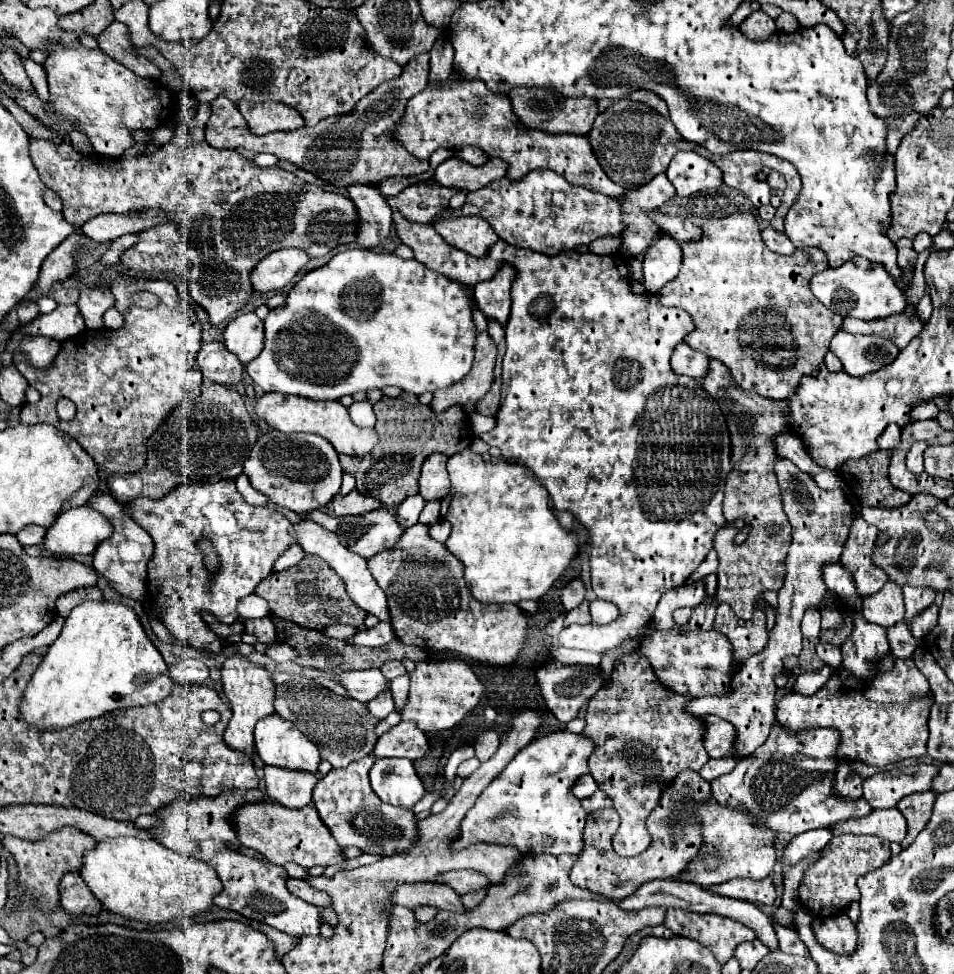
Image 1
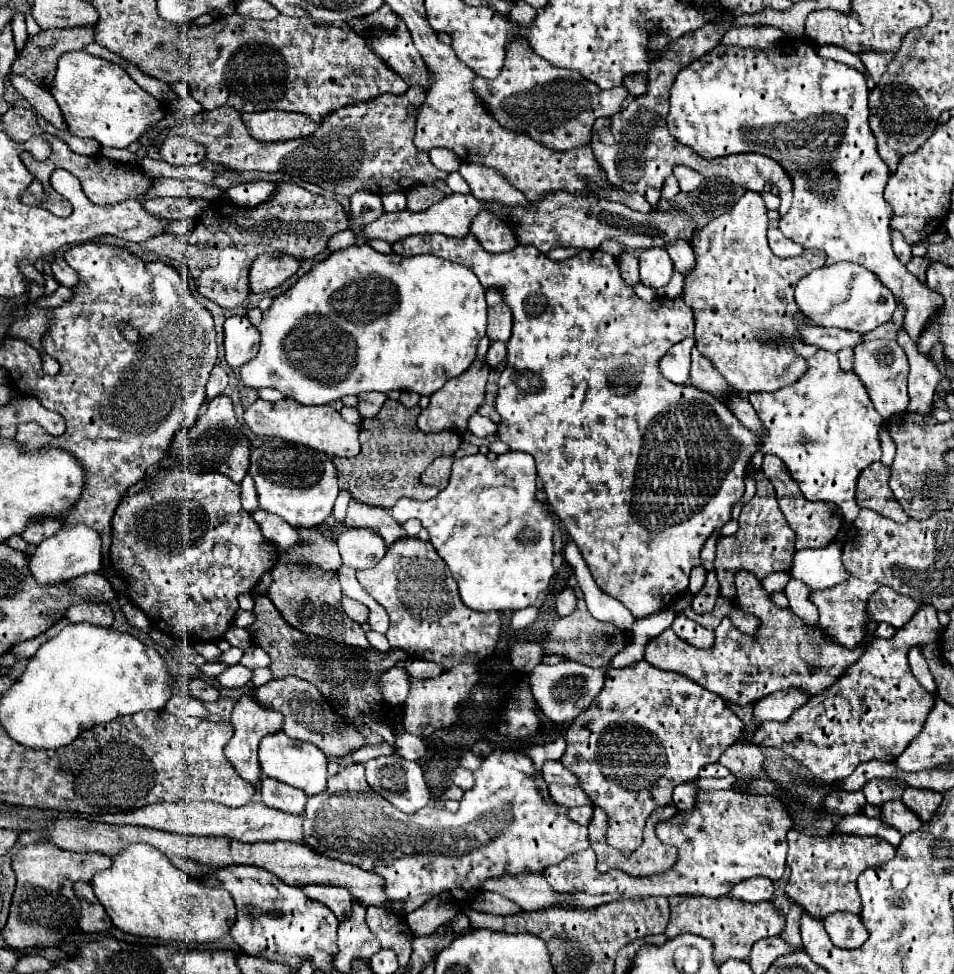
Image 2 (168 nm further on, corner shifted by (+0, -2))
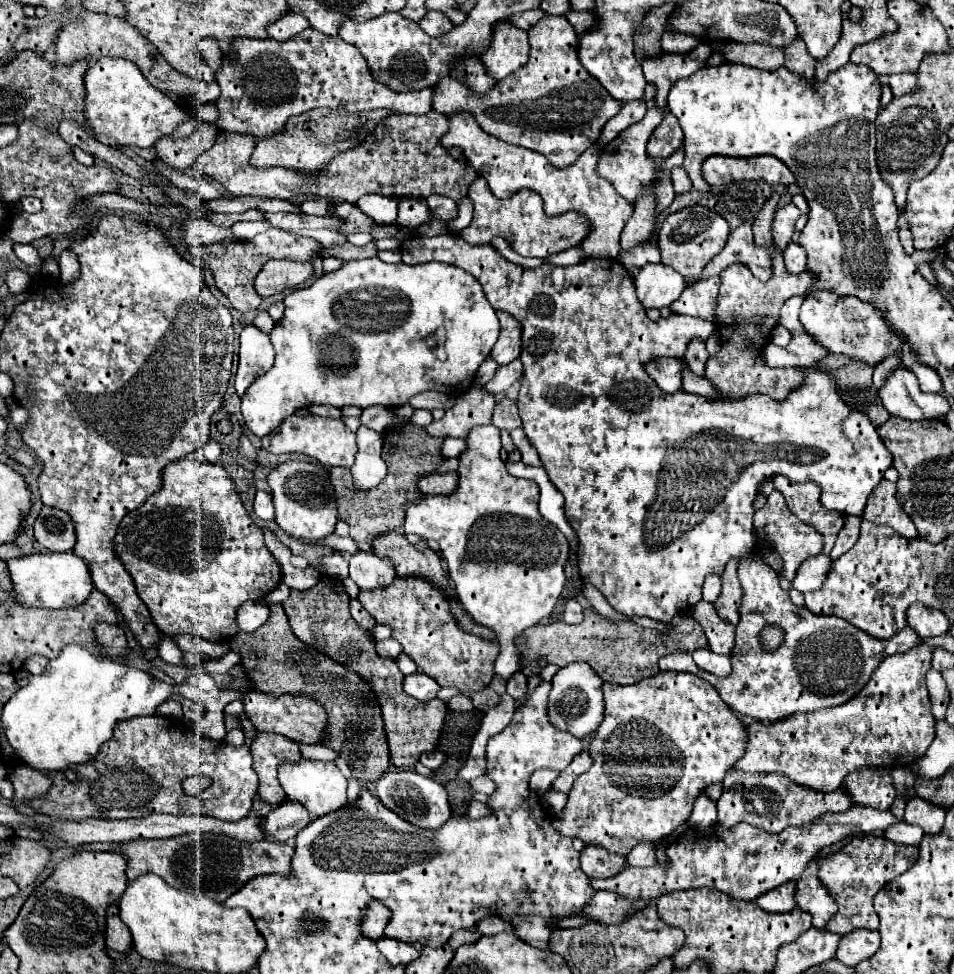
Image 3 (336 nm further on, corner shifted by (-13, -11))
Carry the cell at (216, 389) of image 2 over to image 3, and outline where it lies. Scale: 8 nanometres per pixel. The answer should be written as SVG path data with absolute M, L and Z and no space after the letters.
M211 440L207 444L203 446L202 449L204 458L213 464L216 464L219 462L220 457L222 455L221 447L218 442Z

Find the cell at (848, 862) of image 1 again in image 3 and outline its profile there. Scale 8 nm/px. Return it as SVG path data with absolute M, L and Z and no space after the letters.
M864 834L858 838L852 838L848 844L844 844L838 852L832 852L828 856L816 856L818 860L818 878L824 884L824 888L830 892L830 896L838 904L838 912L828 920L826 930L834 934L850 932L852 928L878 928L878 916L872 906L874 894L888 882L892 882L896 876L904 874L918 856L916 846L902 846L894 844L882 836Z

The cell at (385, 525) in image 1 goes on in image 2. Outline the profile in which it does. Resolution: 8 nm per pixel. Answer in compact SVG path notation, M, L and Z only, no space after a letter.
M347 529L337 537L343 565L353 569L371 569L375 567L387 547L379 535L367 529Z

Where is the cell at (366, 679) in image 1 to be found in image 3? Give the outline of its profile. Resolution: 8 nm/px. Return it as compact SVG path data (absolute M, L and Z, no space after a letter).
M416 672L410 676L404 676L404 692L420 702L432 700L436 698L440 686L436 680L432 680L430 676L426 676L424 672Z

